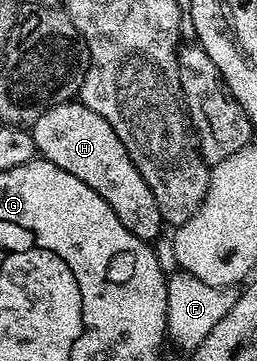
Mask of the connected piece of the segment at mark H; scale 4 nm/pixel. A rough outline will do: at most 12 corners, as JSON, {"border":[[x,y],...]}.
{"border":[[72,100],[30,131],[149,243],[163,213],[109,120]]}

